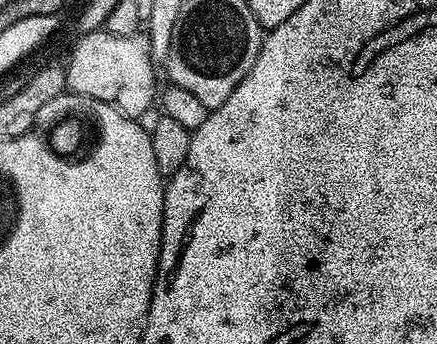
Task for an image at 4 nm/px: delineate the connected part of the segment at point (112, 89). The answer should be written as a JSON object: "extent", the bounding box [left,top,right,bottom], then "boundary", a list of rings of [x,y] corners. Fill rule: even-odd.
{"extent":[64,31,159,119],"boundary":[[[98,31],[76,39],[64,66],[65,83],[79,97],[99,99],[114,105],[123,115],[134,119],[144,118],[149,108],[154,108],[159,93],[155,62],[145,35],[111,35]]]}

